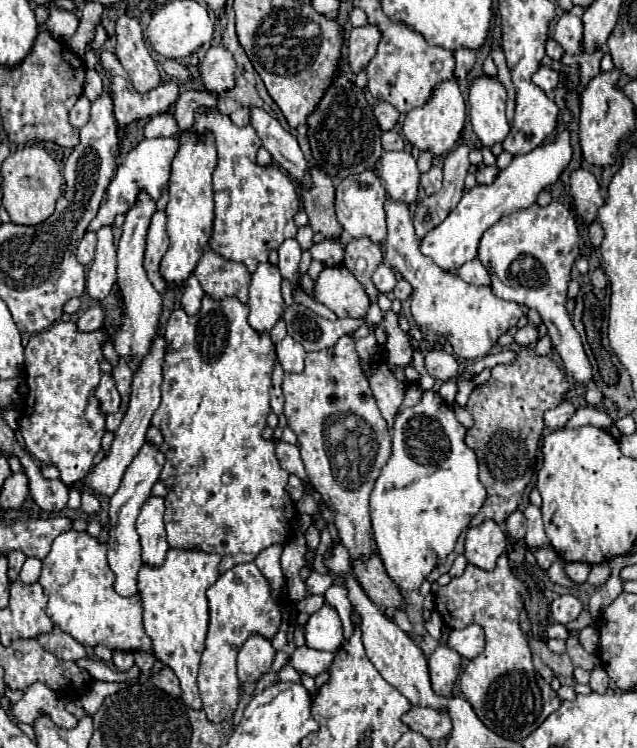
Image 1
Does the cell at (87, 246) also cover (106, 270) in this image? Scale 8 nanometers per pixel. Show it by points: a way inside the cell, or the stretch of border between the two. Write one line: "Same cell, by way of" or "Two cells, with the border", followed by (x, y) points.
Two cells, with the border (89, 265), (91, 264), (91, 262), (93, 262), (95, 257), (97, 247), (96, 233)

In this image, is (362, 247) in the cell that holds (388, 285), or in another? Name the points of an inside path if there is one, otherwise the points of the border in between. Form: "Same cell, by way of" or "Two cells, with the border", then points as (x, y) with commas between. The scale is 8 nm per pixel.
Two cells, with the border (379, 292), (376, 289), (374, 282), (372, 281), (372, 275), (374, 274), (376, 267), (378, 267), (378, 265), (381, 265), (384, 261)

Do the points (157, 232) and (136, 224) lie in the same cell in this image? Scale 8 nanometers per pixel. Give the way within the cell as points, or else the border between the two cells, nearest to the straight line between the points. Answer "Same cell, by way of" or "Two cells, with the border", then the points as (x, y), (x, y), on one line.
Two cells, with the border (157, 210), (152, 215), (147, 232), (143, 266), (154, 289), (164, 293)

